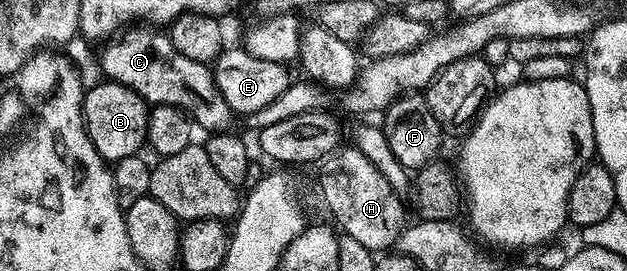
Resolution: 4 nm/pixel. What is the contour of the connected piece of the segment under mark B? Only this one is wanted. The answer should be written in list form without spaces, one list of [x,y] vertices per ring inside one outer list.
[[[101,82],[95,88],[87,87],[82,98],[82,117],[86,123],[88,138],[92,138],[92,146],[107,162],[120,158],[137,156],[147,143],[146,131],[150,108],[140,94],[136,94],[128,86],[113,82]]]

